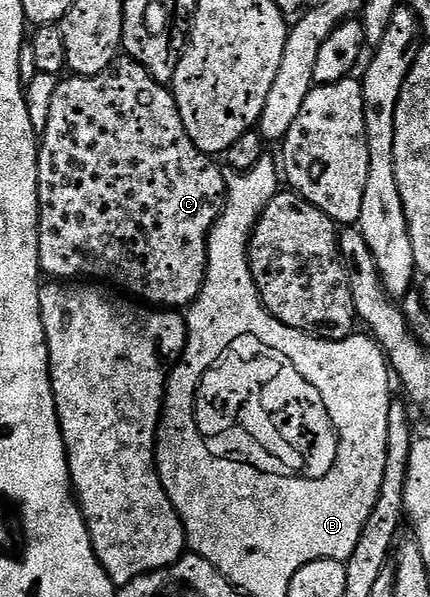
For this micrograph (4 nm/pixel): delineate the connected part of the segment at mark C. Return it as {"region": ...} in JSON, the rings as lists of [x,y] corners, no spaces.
{"region":[[[117,58],[110,64],[109,68],[103,70],[94,76],[74,75],[71,80],[62,79],[57,85],[54,97],[51,98],[50,113],[47,115],[47,124],[45,132],[40,133],[39,147],[37,149],[37,189],[39,190],[39,262],[41,263],[42,273],[46,277],[56,278],[61,282],[73,282],[76,276],[94,276],[97,280],[110,280],[113,284],[118,284],[121,288],[126,288],[133,296],[138,296],[141,300],[146,300],[146,305],[156,306],[161,310],[185,310],[196,300],[198,293],[201,292],[201,286],[205,281],[205,267],[207,264],[207,246],[209,245],[209,232],[215,226],[219,218],[222,206],[225,205],[225,172],[216,164],[212,155],[203,153],[191,142],[187,130],[183,126],[183,118],[179,114],[177,99],[174,98],[172,91],[166,85],[155,82],[151,74],[141,64],[135,63],[128,58]]]}

